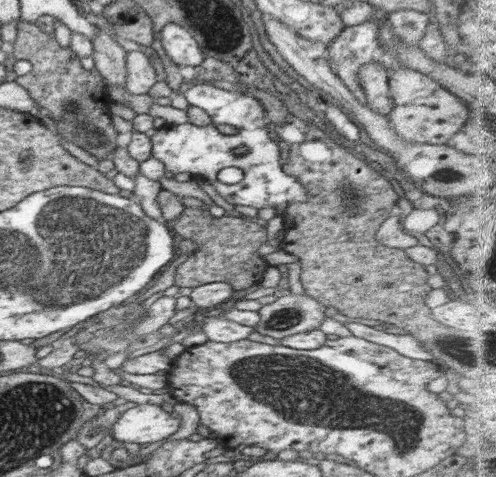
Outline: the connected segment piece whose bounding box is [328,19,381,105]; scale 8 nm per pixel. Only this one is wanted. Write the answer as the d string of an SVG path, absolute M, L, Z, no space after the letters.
M373 19L345 27L328 44L329 62L335 64L340 80L354 94L356 100L364 105L367 105L367 98L360 85L358 73L362 66L374 62L381 52L378 27L378 22Z

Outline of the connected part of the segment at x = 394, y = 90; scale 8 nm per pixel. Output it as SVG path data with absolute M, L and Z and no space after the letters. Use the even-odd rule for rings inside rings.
M395 68L389 77L389 90L394 108L389 112L390 125L401 140L414 144L444 144L466 123L468 106L453 92L447 91L433 76L410 68Z

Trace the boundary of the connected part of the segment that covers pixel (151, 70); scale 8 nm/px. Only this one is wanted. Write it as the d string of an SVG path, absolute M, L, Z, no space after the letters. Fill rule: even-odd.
M140 51L126 54L126 86L128 91L134 93L147 93L156 84L156 69L148 56Z

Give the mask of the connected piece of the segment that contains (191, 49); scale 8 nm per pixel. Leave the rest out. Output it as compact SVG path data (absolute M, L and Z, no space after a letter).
M166 24L160 32L160 40L166 54L176 65L197 68L205 60L192 34L178 24Z

